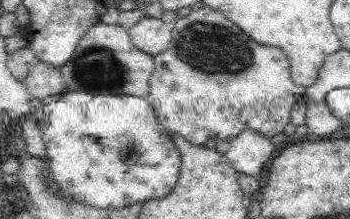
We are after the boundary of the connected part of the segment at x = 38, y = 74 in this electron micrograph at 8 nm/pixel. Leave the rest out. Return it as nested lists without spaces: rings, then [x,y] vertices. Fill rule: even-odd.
[[[39,61],[34,65],[23,82],[29,94],[39,100],[53,95],[62,95],[67,91],[60,66],[45,61]]]

